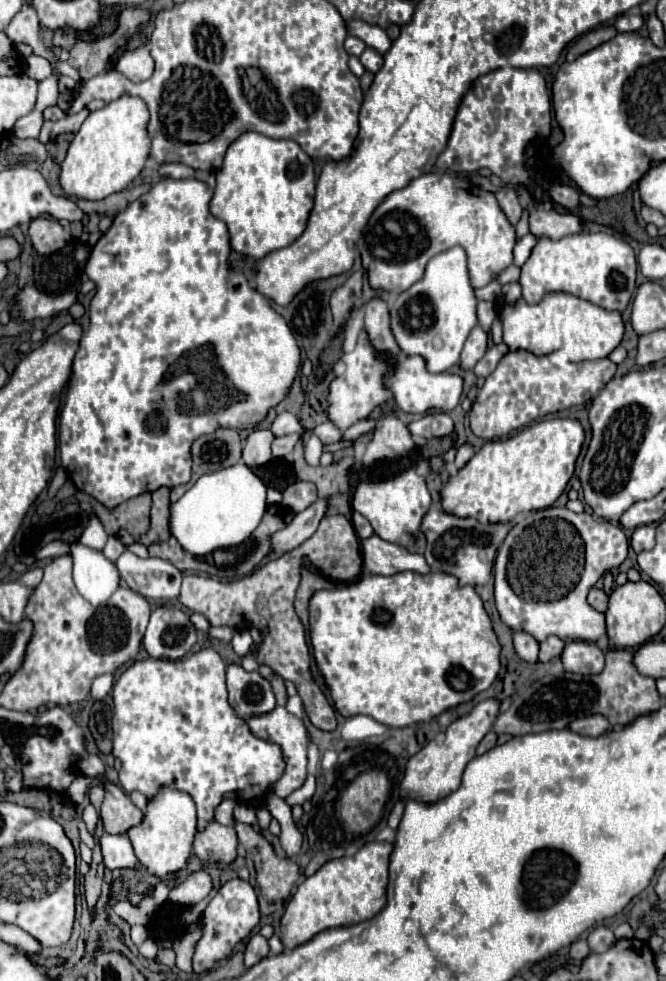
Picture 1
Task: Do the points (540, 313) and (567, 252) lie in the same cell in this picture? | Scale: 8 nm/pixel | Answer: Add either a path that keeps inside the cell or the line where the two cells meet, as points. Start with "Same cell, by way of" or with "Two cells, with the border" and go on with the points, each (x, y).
Two cells, with the border (522, 297), (527, 304), (535, 305), (541, 302), (546, 293), (566, 292), (589, 302)

